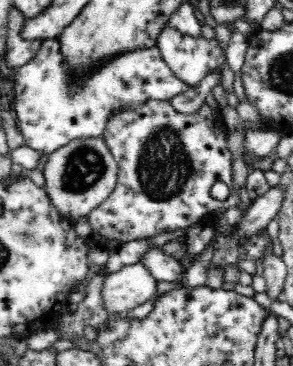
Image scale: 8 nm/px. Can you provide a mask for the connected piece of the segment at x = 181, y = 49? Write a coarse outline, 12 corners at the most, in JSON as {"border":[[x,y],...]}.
{"border":[[169,27],[156,47],[175,77],[195,87],[226,60],[215,38]]}

